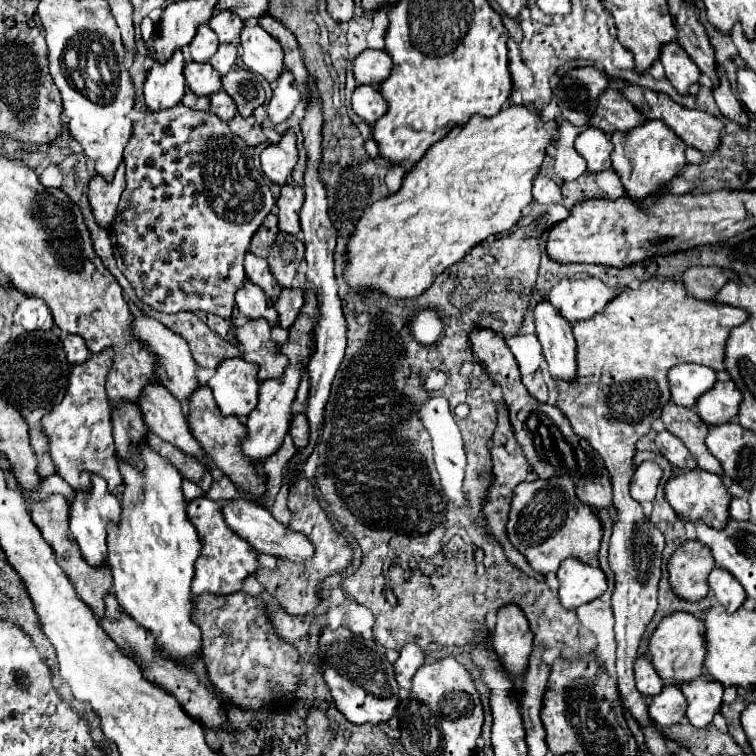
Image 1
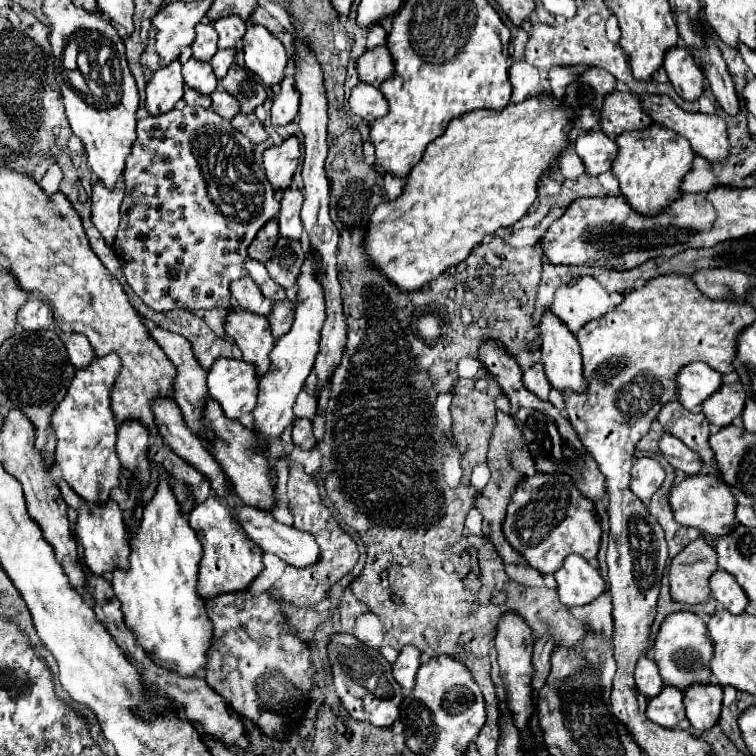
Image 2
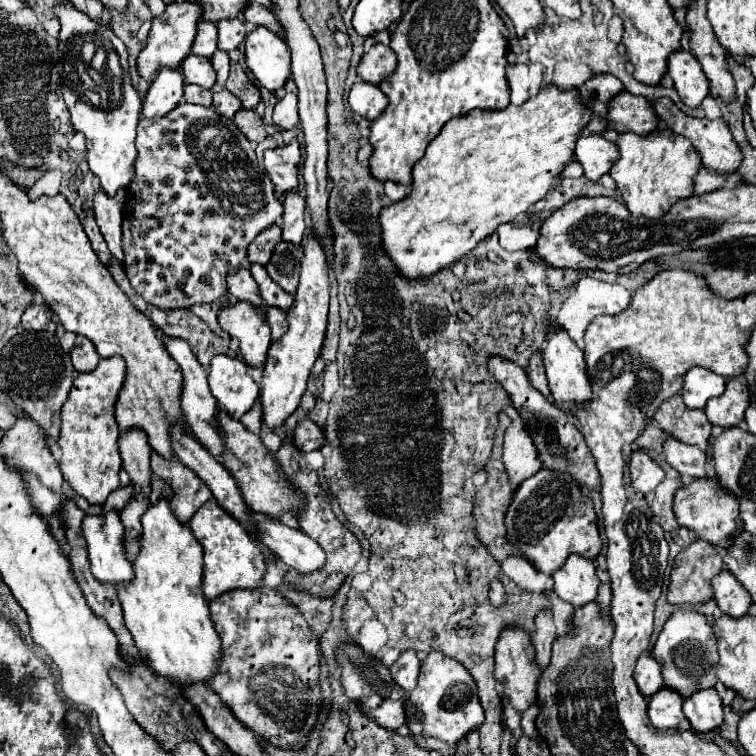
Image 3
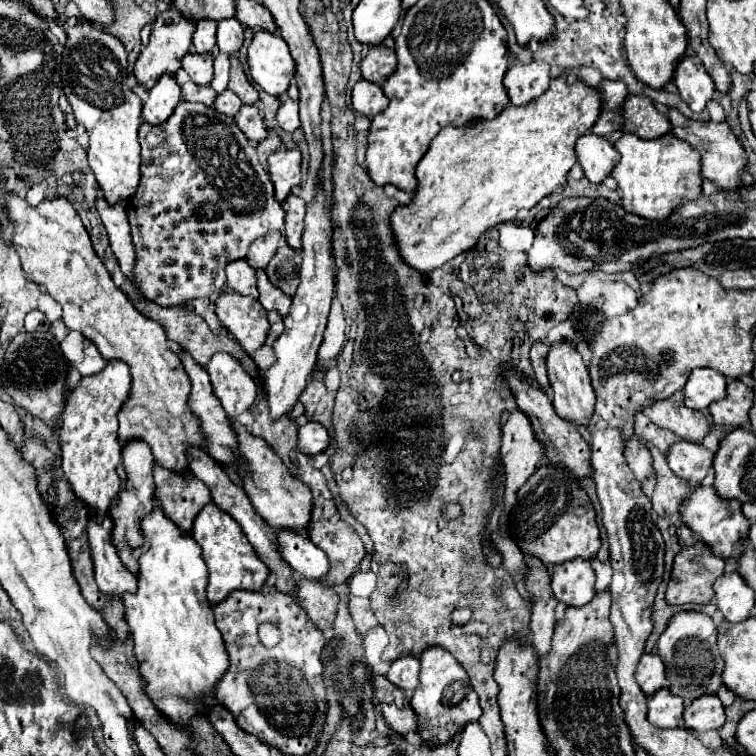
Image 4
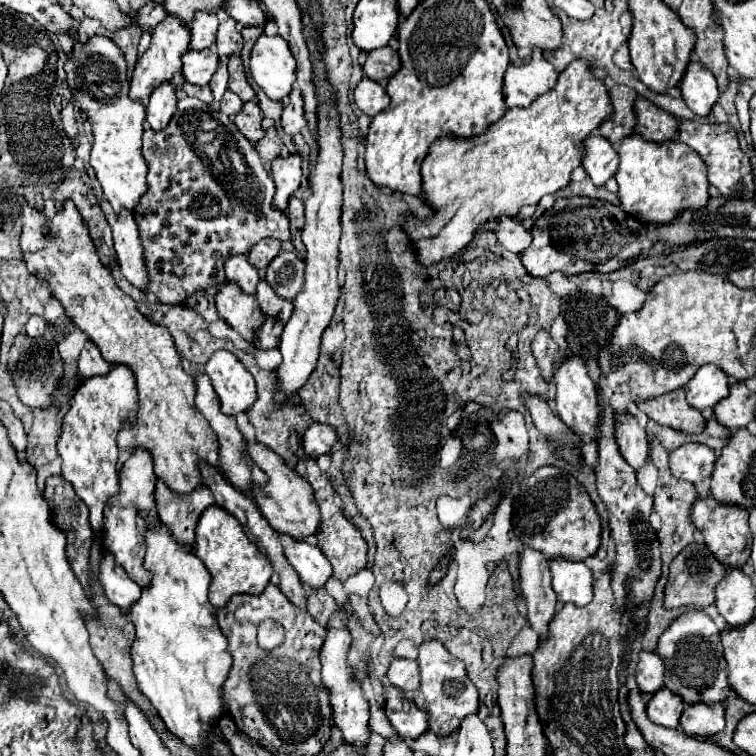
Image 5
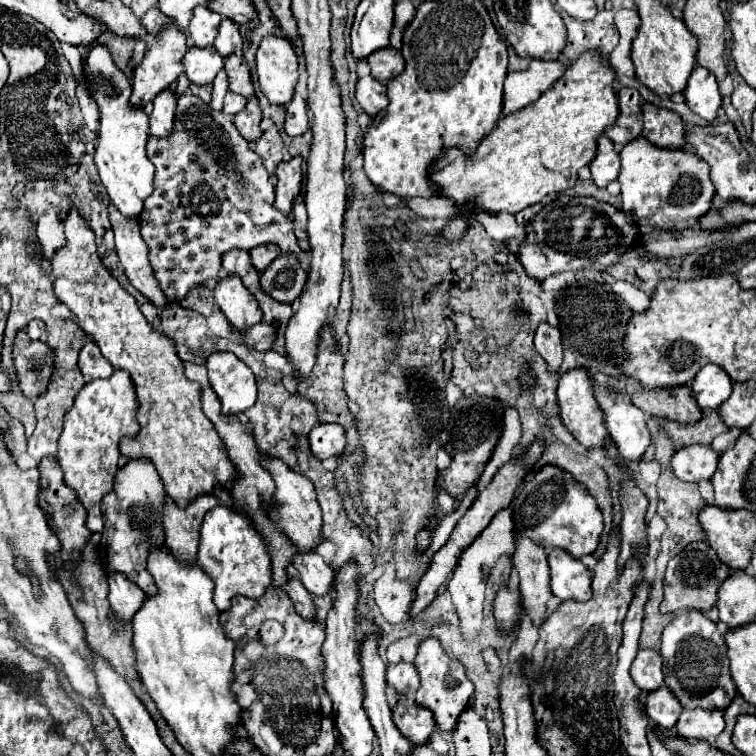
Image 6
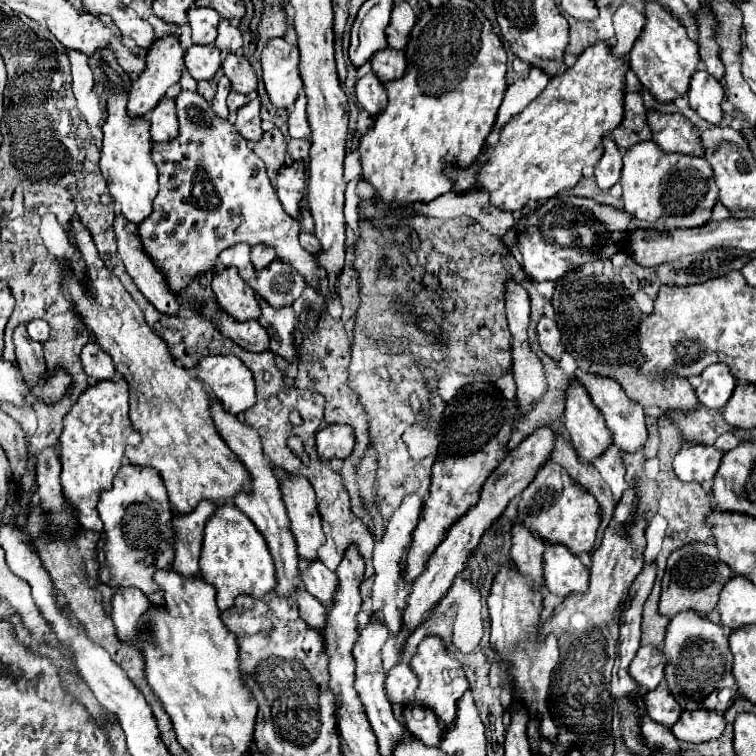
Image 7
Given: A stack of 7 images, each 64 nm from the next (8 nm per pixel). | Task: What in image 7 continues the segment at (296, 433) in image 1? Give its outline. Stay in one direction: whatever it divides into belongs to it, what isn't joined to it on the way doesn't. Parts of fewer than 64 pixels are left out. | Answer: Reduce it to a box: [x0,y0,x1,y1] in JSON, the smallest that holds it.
[316,424,356,460]

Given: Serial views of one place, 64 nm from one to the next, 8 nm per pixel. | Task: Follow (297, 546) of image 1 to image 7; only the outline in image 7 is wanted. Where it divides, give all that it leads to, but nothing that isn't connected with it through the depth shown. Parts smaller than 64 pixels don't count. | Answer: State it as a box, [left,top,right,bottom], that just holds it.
[302,560,336,610]

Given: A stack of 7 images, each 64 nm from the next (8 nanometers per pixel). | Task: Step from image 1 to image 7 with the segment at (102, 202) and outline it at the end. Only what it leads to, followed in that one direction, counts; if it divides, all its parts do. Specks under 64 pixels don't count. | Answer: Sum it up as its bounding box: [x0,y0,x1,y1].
[114,214,180,316]

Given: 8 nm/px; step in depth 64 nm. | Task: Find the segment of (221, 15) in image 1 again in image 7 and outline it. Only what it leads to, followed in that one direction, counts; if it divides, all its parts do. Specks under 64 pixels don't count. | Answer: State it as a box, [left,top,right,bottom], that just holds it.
[214,20,242,56]

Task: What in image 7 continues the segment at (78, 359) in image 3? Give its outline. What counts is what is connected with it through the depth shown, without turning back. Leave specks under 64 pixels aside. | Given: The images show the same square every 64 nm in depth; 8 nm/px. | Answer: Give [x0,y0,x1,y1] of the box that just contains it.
[82,342,116,380]

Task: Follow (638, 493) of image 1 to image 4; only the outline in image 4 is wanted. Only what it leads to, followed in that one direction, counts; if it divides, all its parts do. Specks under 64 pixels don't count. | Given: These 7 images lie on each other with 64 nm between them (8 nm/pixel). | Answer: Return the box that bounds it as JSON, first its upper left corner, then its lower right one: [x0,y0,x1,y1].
[624,434,652,482]

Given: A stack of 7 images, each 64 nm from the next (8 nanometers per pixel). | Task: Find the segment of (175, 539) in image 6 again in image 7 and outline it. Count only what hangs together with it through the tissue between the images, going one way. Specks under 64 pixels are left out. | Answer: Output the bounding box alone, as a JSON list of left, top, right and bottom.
[174,502,216,576]

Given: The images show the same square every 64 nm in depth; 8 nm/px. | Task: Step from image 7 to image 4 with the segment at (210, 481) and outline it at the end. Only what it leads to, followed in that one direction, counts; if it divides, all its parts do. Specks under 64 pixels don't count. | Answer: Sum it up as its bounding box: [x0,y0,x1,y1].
[6,194,206,474]

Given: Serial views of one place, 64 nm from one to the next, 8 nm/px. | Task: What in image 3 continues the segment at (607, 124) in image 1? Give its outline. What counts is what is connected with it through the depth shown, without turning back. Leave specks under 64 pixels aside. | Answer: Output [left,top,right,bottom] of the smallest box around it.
[608,92,660,136]

